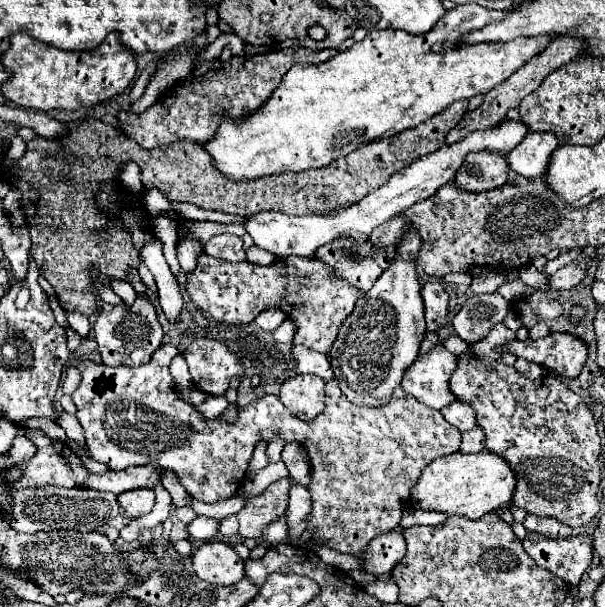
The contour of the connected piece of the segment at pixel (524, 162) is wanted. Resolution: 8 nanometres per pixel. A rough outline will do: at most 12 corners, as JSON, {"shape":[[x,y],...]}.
{"shape":[[528,133],[510,151],[510,169],[544,177],[558,147],[552,133]]}

